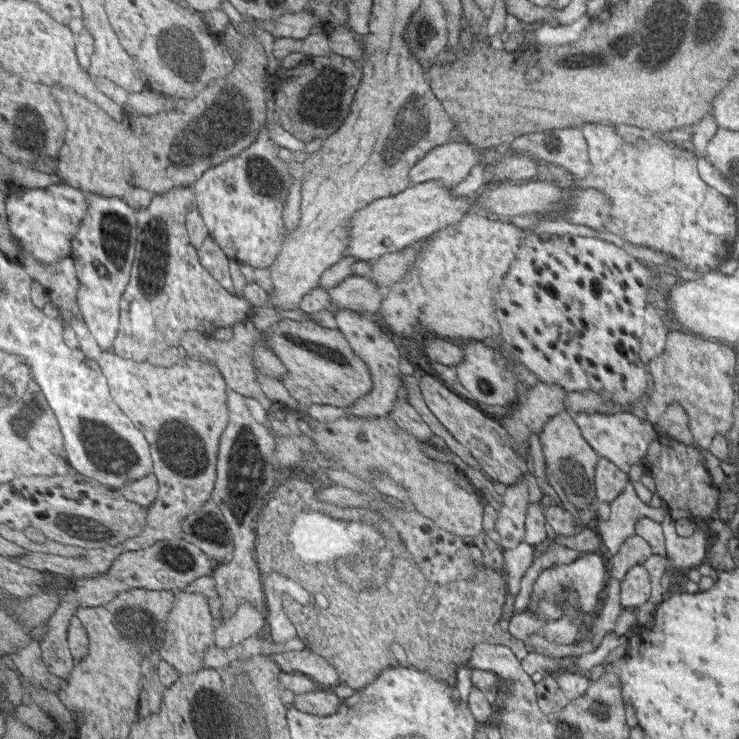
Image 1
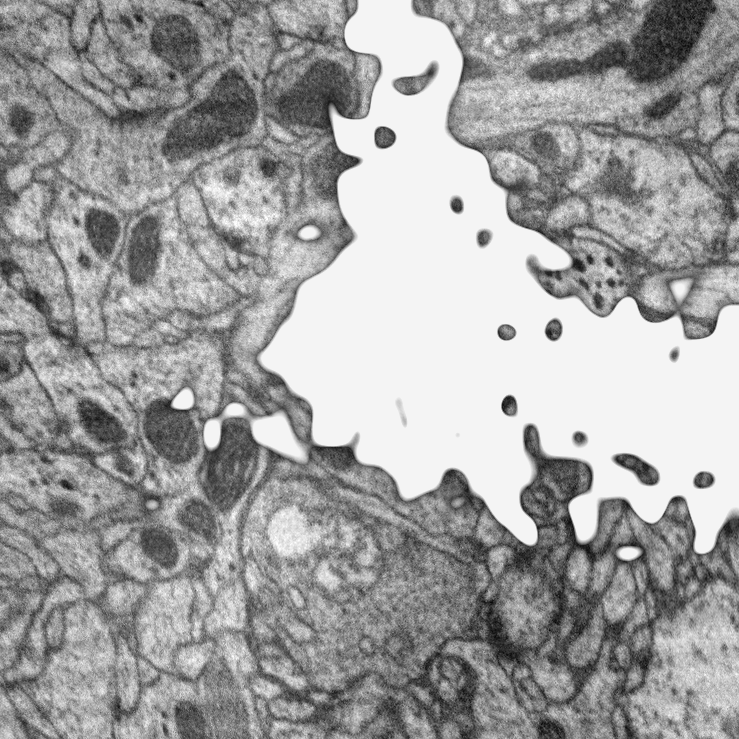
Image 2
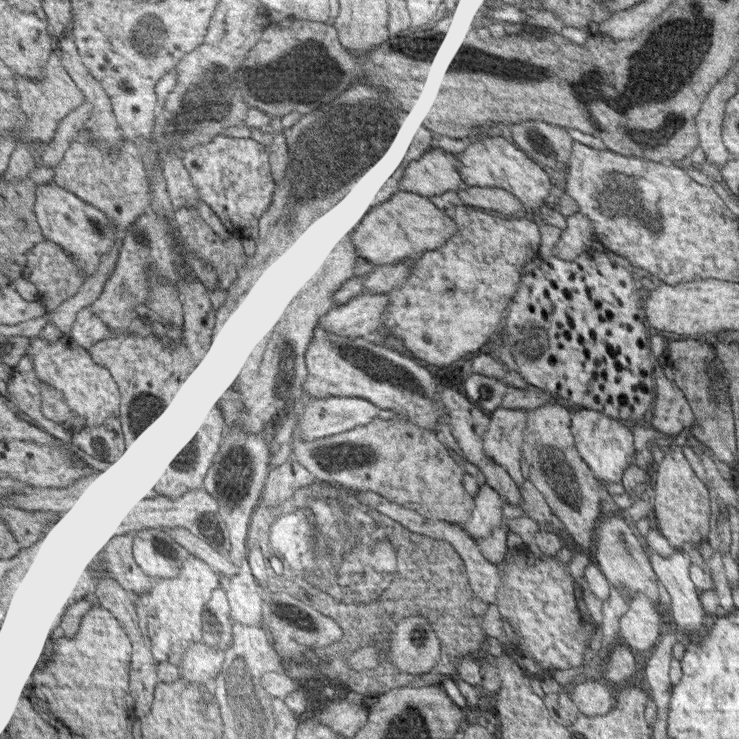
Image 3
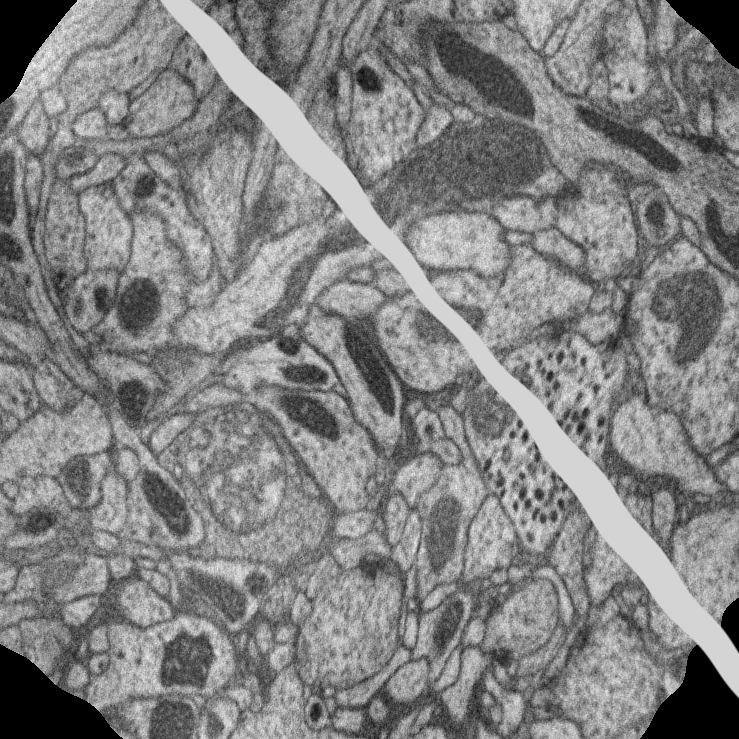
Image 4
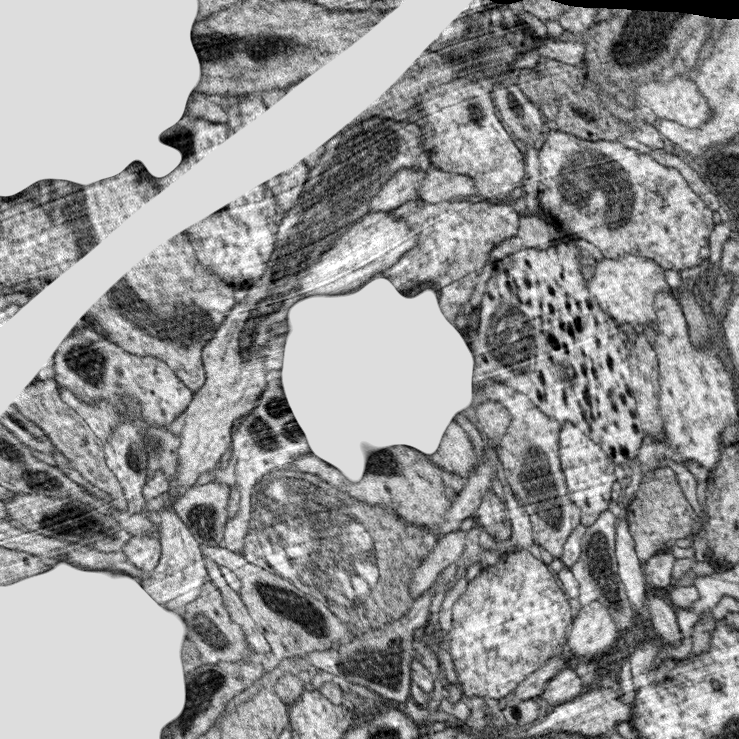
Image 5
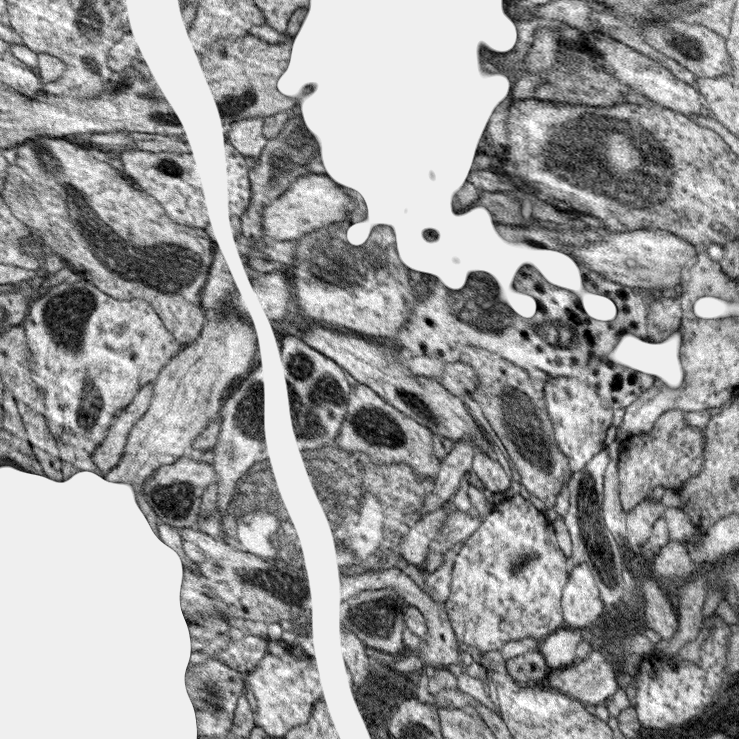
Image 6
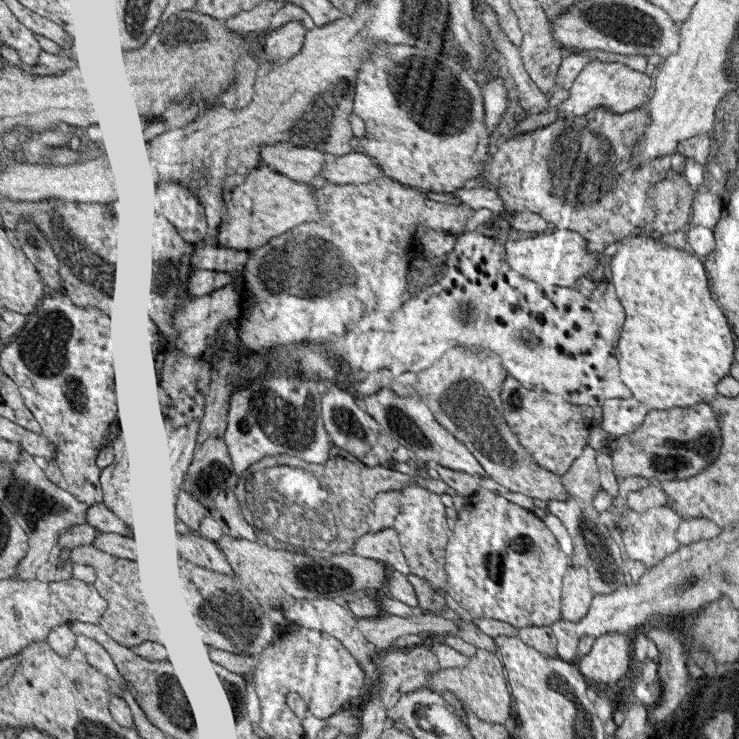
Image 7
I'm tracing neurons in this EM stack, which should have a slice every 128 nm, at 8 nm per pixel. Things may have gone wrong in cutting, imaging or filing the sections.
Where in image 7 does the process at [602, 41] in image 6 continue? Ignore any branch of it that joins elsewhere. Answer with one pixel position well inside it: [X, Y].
[597, 85]

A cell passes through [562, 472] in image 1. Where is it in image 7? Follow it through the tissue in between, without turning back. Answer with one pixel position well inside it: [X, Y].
[464, 390]

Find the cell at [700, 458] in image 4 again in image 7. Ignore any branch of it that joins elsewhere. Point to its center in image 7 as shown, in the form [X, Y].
[559, 257]

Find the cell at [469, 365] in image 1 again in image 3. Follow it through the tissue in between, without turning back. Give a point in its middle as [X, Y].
[484, 392]

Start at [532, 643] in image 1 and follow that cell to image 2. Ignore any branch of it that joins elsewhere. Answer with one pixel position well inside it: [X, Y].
[582, 652]

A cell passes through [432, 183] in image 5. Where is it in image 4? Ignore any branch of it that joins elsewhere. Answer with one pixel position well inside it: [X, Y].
[549, 242]

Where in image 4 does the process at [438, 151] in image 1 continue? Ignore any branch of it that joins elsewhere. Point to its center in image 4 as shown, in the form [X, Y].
[521, 212]

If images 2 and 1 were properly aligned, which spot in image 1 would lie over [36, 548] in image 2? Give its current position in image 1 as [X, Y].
[43, 559]

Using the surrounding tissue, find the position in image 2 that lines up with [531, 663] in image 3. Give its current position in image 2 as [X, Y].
[498, 645]

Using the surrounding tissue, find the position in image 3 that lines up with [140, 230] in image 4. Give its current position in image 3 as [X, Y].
[107, 359]

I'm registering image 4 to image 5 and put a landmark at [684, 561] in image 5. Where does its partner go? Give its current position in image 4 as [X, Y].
[506, 673]

